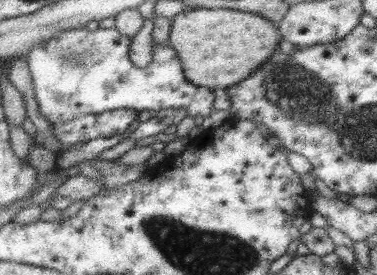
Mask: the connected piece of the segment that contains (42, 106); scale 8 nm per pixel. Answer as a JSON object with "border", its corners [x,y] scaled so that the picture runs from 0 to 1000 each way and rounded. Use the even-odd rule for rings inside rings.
{"border":[[[183,105],[180,113],[151,113],[122,149],[85,164],[66,193],[74,233],[85,324],[98,371],[98,404],[119,422],[130,451],[146,458],[156,444],[172,444],[199,422],[225,415],[260,415],[273,404],[342,393],[350,400],[422,404],[432,393],[491,396],[496,422],[541,429],[565,396],[568,331],[549,320],[528,320],[507,305],[488,276],[480,229],[469,193],[448,160],[419,164],[403,153],[401,225],[390,247],[366,251],[347,233],[340,207],[345,160],[353,142],[318,127],[300,105],[265,105],[231,113],[231,105]]]}

